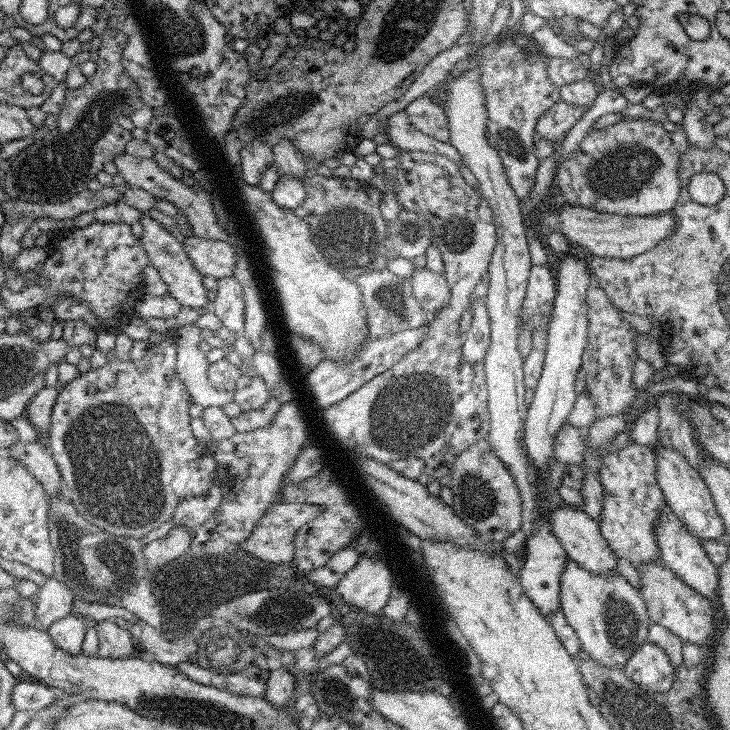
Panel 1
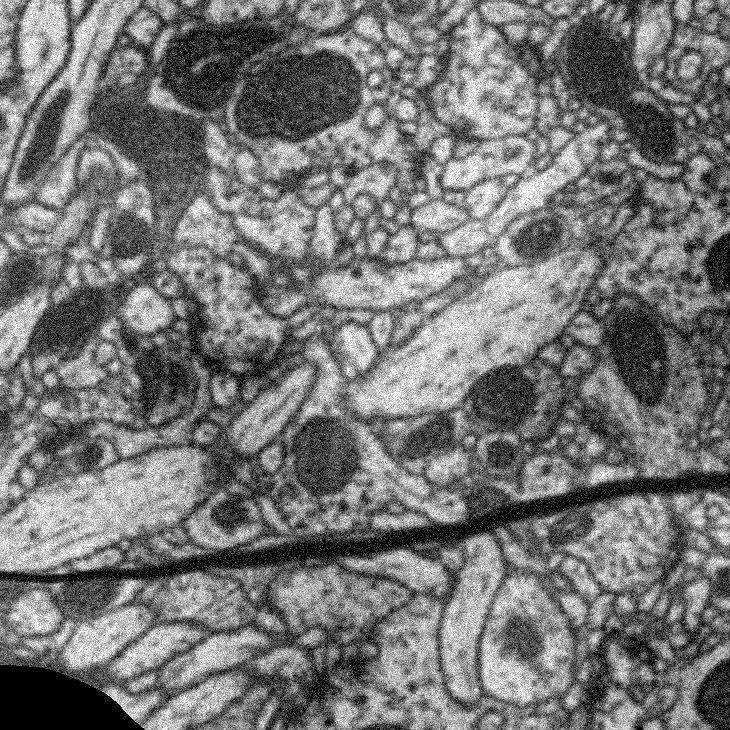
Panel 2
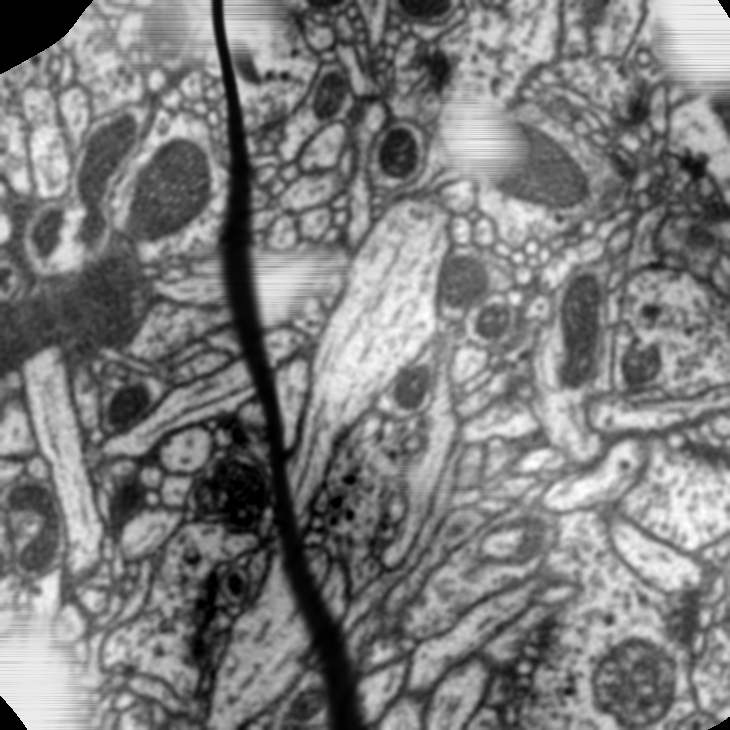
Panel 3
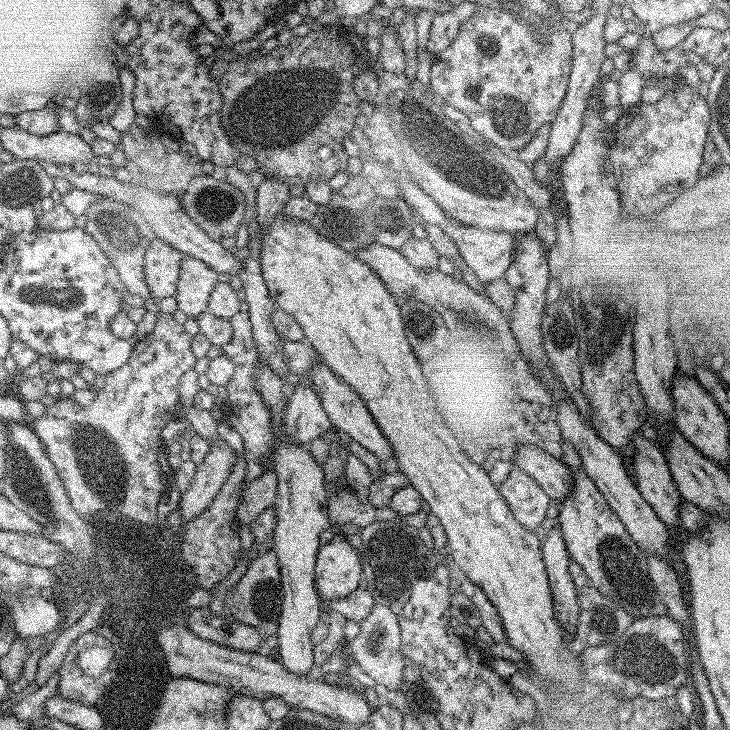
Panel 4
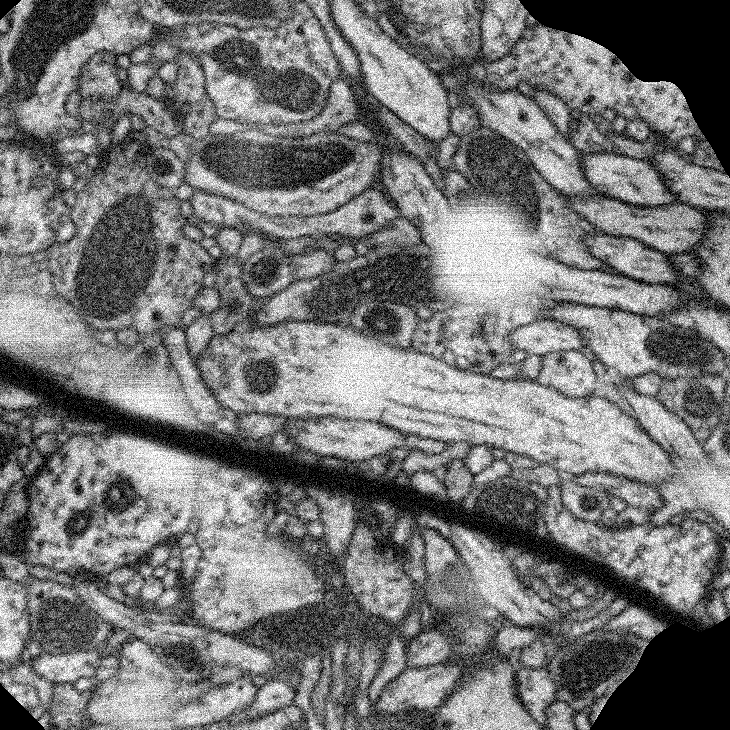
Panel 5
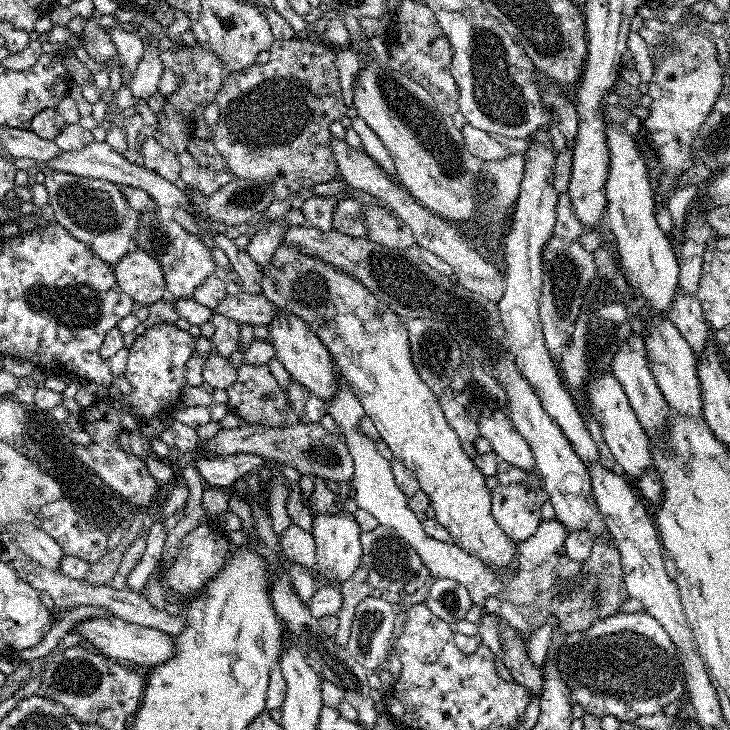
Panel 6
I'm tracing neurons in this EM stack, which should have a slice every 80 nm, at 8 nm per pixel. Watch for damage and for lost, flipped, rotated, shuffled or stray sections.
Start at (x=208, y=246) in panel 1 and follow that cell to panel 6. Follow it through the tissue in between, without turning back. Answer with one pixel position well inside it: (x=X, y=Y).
(x=141, y=275)

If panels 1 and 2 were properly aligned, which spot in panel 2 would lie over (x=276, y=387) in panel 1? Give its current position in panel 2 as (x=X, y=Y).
(x=347, y=252)

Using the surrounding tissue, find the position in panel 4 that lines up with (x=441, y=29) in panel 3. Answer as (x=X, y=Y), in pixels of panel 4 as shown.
(x=128, y=103)

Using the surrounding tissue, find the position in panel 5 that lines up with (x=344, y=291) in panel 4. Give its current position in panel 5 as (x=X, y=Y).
(x=289, y=351)

